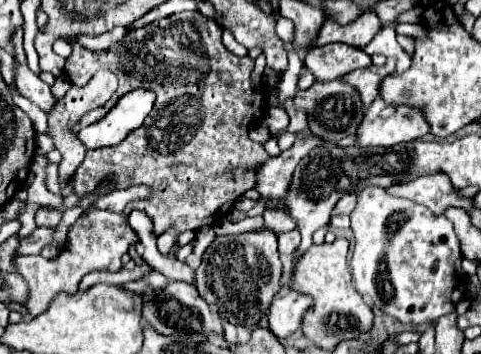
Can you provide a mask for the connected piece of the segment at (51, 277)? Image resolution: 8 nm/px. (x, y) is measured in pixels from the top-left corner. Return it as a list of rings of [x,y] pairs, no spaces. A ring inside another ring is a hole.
[[[92,209],[84,213],[68,231],[68,245],[66,251],[60,253],[56,261],[44,259],[42,255],[30,255],[30,257],[18,257],[16,267],[24,275],[24,279],[30,285],[30,299],[26,303],[32,317],[46,311],[50,301],[58,297],[58,293],[76,293],[78,283],[86,273],[92,271],[120,271],[120,257],[128,253],[132,245],[136,245],[140,239],[134,233],[134,229],[128,223],[128,215],[114,213],[114,211],[100,211]]]

